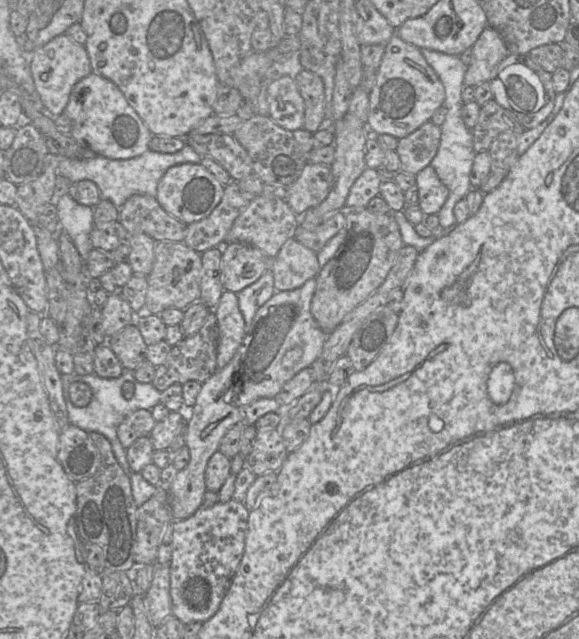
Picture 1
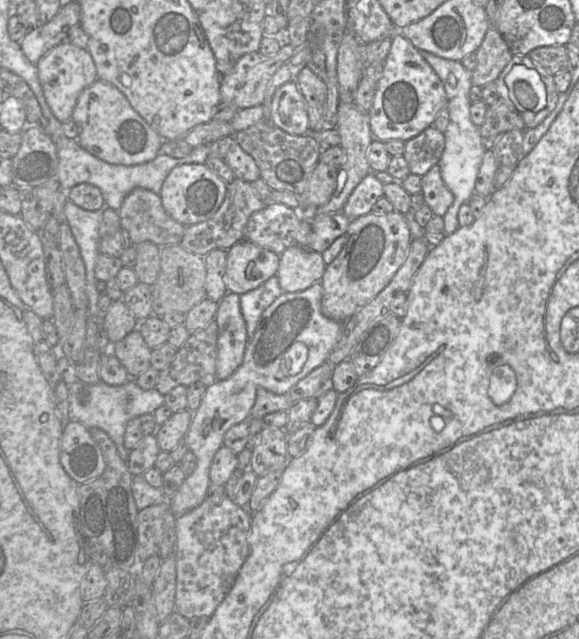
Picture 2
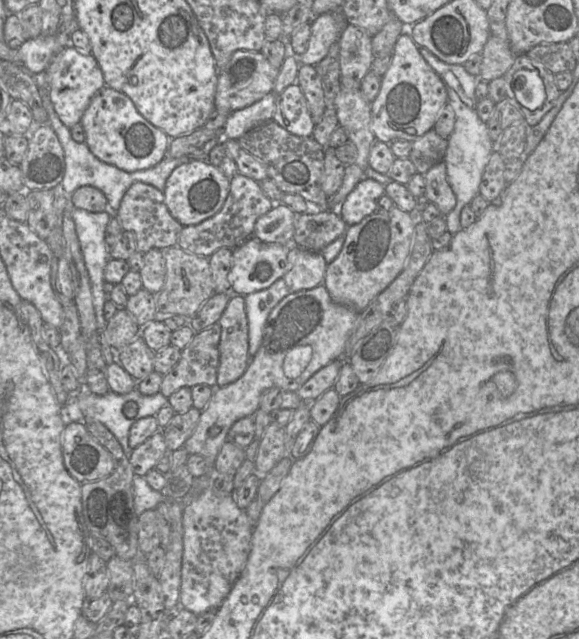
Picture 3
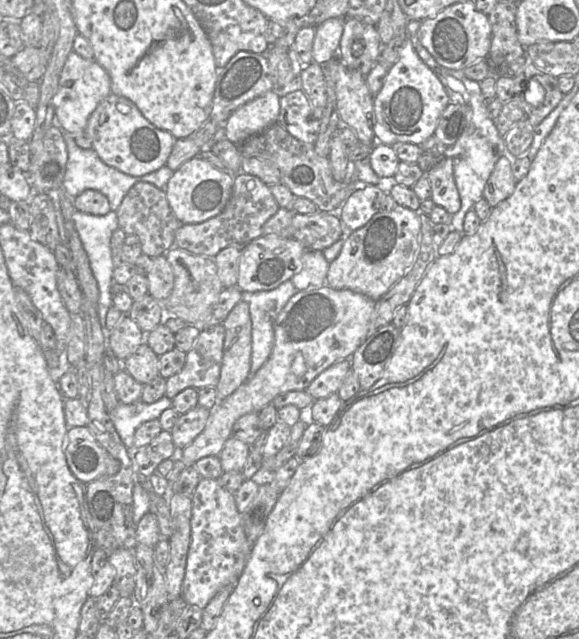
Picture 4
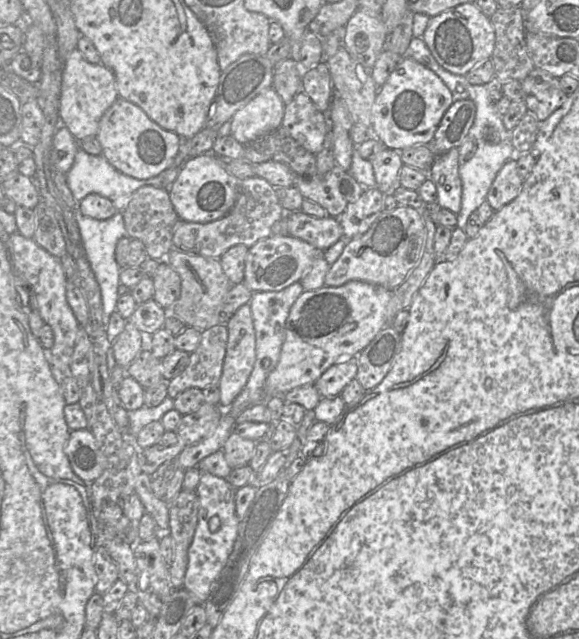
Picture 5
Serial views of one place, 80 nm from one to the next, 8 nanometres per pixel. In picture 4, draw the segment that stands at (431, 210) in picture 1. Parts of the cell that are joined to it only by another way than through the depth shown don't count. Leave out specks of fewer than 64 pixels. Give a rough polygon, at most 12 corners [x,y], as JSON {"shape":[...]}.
{"shape":[[443,157],[426,176],[431,199],[451,215],[461,207],[453,160]]}

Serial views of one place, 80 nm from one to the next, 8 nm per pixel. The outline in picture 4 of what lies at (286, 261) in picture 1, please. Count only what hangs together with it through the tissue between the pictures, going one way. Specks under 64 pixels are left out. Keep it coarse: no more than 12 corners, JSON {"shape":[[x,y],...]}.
{"shape":[[306,250],[291,282],[298,291],[326,285],[329,263],[322,251]]}

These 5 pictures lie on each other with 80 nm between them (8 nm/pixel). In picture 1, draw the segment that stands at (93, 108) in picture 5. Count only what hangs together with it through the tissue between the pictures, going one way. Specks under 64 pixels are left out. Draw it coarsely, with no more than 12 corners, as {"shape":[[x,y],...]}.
{"shape":[[67,33],[33,51],[35,87],[50,116],[93,72]]}

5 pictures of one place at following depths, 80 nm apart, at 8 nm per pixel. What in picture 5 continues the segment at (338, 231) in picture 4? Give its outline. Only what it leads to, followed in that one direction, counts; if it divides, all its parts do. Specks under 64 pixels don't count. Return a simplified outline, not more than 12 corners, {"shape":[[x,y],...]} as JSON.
{"shape":[[286,213],[288,234],[320,251],[342,237],[336,217]]}

